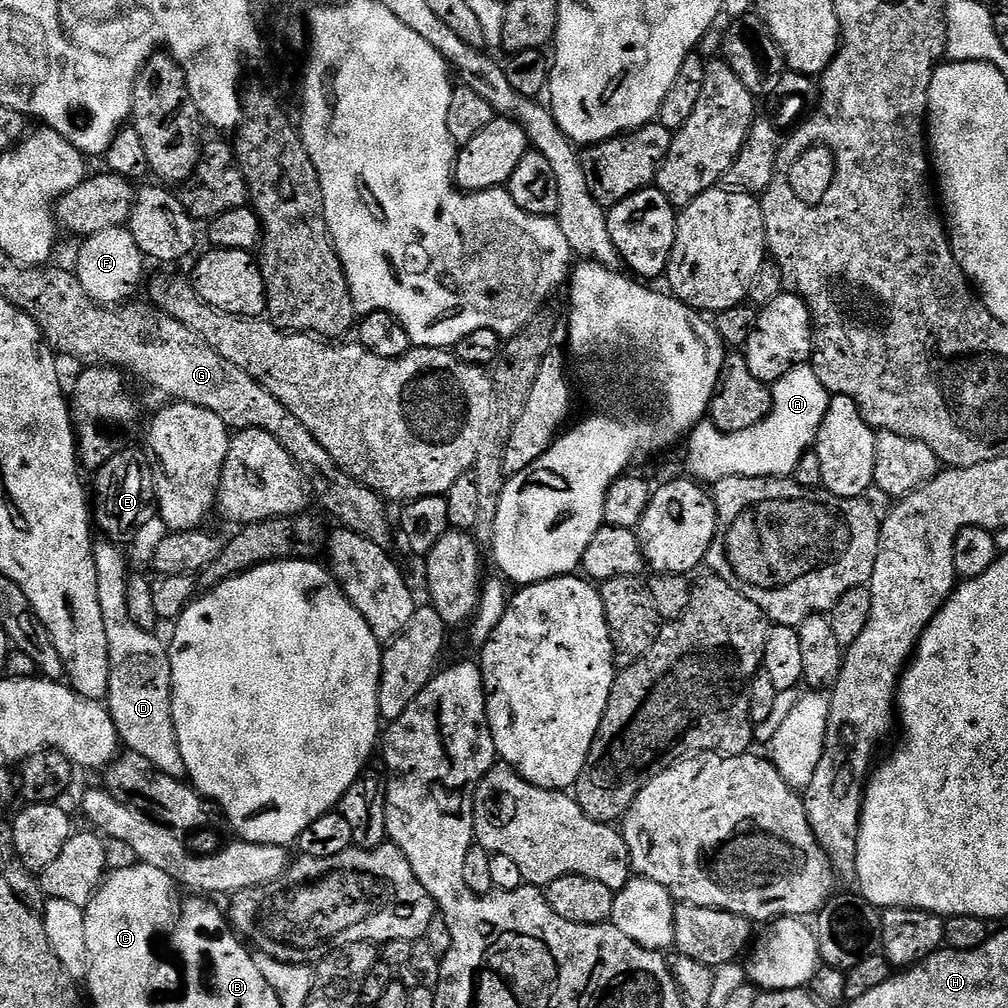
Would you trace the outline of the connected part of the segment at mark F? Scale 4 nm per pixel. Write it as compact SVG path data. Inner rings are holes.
M127 227L102 230L83 241L80 253L76 256L74 271L82 290L95 304L123 306L133 299L132 296L145 283L144 264L146 258L138 250L138 242L128 233Z

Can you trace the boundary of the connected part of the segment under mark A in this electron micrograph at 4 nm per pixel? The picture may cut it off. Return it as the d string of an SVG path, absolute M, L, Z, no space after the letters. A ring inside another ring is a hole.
M811 363L799 364L782 379L771 385L772 409L758 426L750 430L723 432L705 418L687 437L688 468L700 482L715 482L735 476L779 476L788 478L795 473L798 462L815 445L822 418L828 409L829 392L818 382Z

